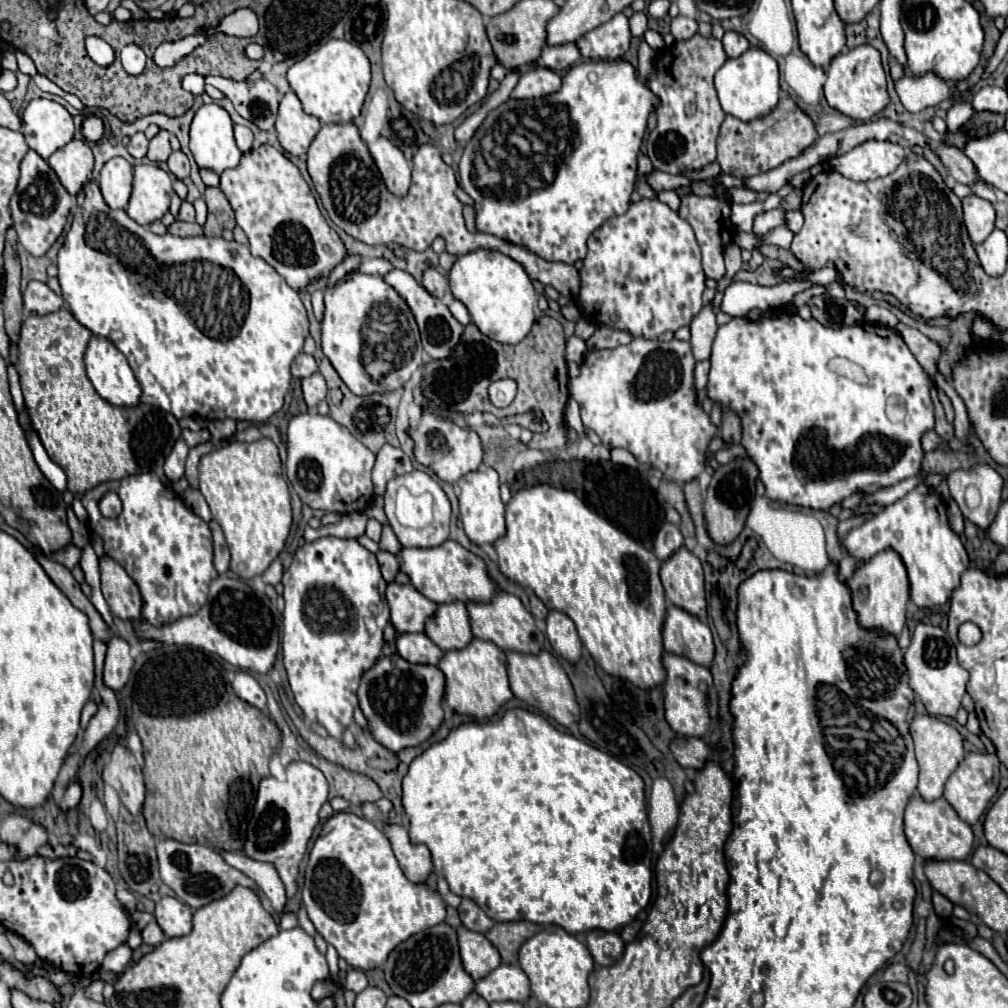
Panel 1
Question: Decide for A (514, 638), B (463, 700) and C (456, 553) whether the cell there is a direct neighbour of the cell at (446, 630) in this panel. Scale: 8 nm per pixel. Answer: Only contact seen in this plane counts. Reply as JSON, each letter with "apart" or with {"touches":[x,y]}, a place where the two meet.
{"A":{"touches":[469,621]},"B":{"touches":[460,648]},"C":{"touches":[453,602]}}

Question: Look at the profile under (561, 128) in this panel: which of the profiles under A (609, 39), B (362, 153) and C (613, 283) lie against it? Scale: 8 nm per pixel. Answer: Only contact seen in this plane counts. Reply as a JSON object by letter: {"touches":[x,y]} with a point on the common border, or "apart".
{"A":{"touches":[602,59]},"B":{"touches":[525,248]},"C":{"touches":[600,226]}}

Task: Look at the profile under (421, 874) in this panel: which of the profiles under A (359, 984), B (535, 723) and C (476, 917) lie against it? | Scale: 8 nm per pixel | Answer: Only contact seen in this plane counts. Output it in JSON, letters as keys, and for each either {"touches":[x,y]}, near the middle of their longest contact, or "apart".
{"A":"apart","B":{"touches":[423,844]},"C":"apart"}

